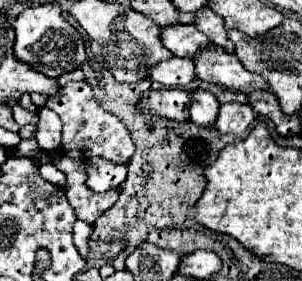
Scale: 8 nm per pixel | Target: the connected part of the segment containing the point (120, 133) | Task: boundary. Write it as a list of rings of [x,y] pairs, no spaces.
[[[85,80],[67,82],[61,88],[61,94],[49,96],[47,108],[57,112],[63,122],[61,150],[65,150],[65,156],[69,156],[73,160],[85,160],[85,154],[89,154],[89,158],[101,156],[115,164],[127,164],[129,158],[135,154],[135,146],[131,142],[131,136],[129,136],[129,130],[125,128],[125,124],[99,106],[99,102],[95,100],[95,96],[91,92],[91,86],[87,86]]]

